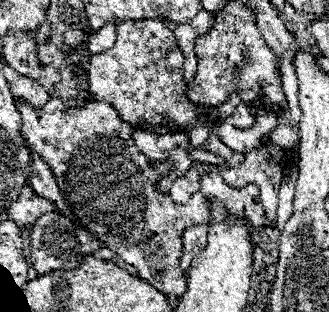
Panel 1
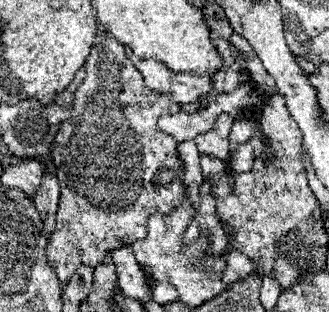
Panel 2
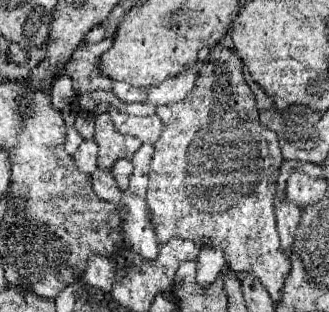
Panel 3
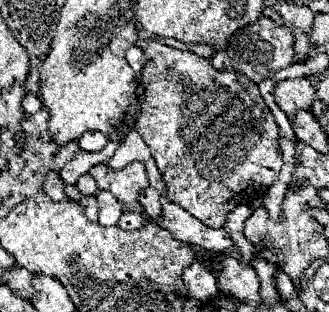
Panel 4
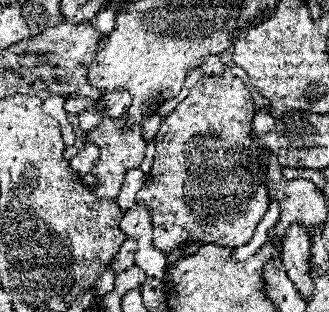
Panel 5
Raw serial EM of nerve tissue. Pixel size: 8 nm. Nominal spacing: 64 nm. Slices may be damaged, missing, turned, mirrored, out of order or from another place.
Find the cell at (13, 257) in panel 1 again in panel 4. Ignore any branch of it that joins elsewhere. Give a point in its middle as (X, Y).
(301, 15)

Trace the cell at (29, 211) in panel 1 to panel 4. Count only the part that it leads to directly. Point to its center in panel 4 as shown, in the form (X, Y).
(293, 95)

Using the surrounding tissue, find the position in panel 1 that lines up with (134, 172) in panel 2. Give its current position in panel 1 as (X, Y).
(130, 161)

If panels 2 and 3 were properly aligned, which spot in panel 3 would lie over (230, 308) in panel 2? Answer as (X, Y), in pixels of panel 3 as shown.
(102, 307)

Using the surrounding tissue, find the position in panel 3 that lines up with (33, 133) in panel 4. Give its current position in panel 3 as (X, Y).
(82, 50)

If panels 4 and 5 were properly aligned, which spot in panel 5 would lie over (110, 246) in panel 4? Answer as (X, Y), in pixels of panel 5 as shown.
(63, 189)

